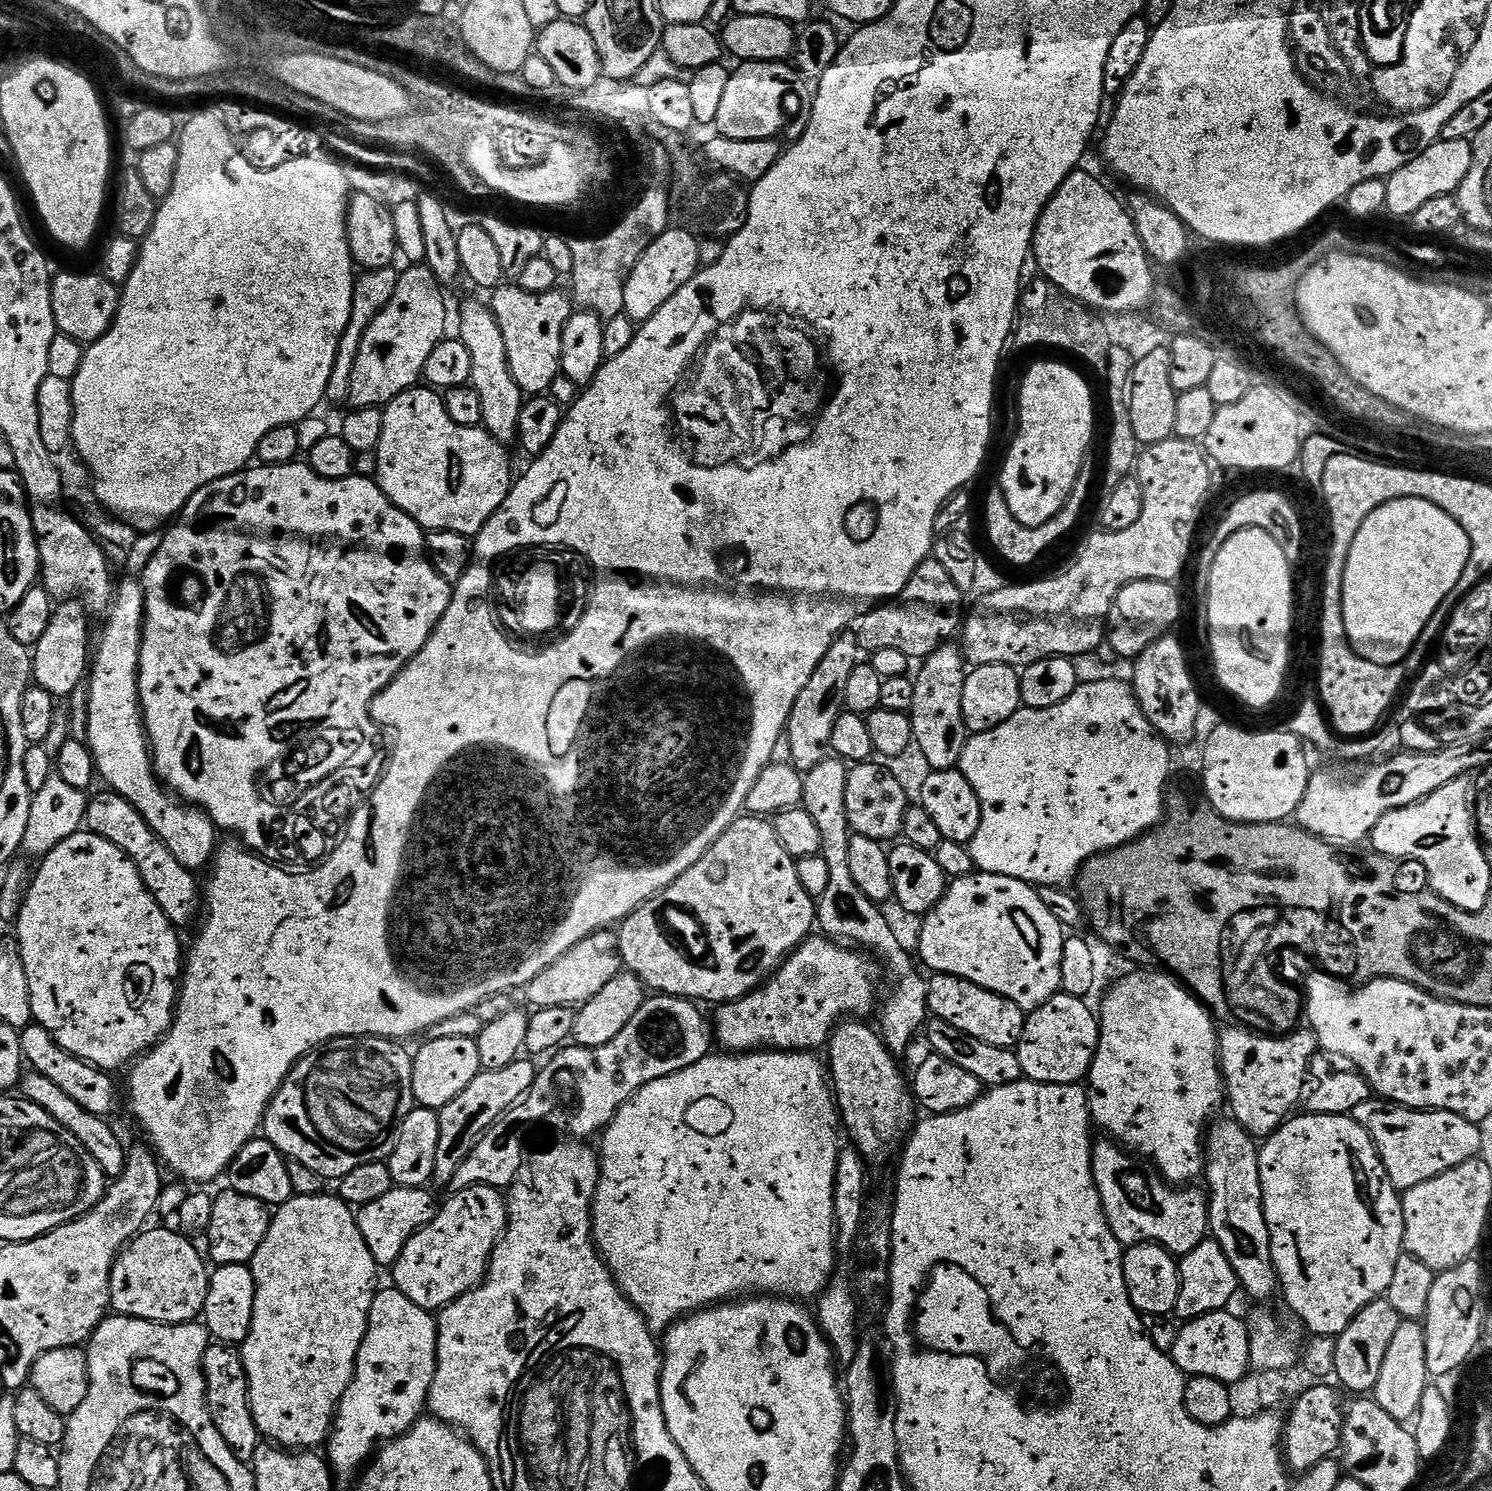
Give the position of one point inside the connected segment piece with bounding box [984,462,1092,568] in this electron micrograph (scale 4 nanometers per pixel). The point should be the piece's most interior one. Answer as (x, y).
(1018, 544)

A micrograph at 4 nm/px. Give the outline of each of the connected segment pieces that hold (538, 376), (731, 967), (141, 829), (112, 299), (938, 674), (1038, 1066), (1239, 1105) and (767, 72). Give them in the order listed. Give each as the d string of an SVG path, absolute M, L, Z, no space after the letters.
M501 286L491 293L490 307L506 338L506 358L514 382L518 382L521 392L529 397L547 393L550 382L558 378L560 355L562 354L562 330L564 323L572 317L574 304L560 290L530 294L518 286Z
M744 814L729 828L721 831L720 837L712 843L710 850L706 850L706 854L702 854L702 858L698 858L698 862L694 862L694 866L690 866L690 870L686 870L686 874L682 874L682 878L675 880L669 888L662 890L658 895L651 896L643 906L635 908L622 921L618 928L620 958L623 967L637 976L644 983L645 989L651 990L653 993L680 996L683 1000L694 1000L703 1002L705 1005L707 1005L706 1003L712 1004L711 1006L728 1004L732 1000L742 999L746 994L753 992L755 988L759 988L805 940L813 935L814 925L817 923L816 905L817 901L798 879L796 861L792 859L786 846L782 846L775 827L767 819Z
M111 790L103 791L88 801L84 815L87 831L98 834L98 838L106 838L106 842L114 842L122 854L130 857L140 872L146 890L150 890L154 902L162 906L162 914L166 914L177 929L184 930L187 924L195 925L202 912L202 888L196 885L197 873L188 871L182 862L178 862L178 858L174 858L174 854L170 854L170 850L166 850L162 838L150 830L146 818L142 818L142 814L138 814L138 810L134 810L126 798Z
M59 272L52 278L52 305L56 331L74 338L82 345L100 340L110 330L120 309L121 289L111 284L103 274L92 272Z
M949 642L942 645L934 654L919 665L920 673L915 673L914 679L914 706L911 710L912 717L912 739L915 747L920 747L924 760L931 771L956 768L962 758L962 750L968 745L969 731L966 722L962 718L962 686L966 675L966 661L961 645L956 642Z
M1057 994L1051 996L1041 1008L1027 1013L1022 1038L1015 1049L1027 1079L1037 1080L1039 1084L1080 1084L1087 1077L1100 1041L1100 1022L1097 1013L1088 1009L1088 1003L1087 999L1079 996Z
M1239 1026L1225 1029L1219 1037L1220 1070L1224 1074L1227 1107L1232 1107L1231 1115L1250 1135L1267 1138L1297 1111L1296 1103L1299 1100L1301 1103L1305 1095L1312 1057L1318 1051L1316 1035L1311 1030L1297 1030L1277 1038Z
M745 60L731 69L732 77L726 82L726 94L722 97L722 112L716 124L725 124L722 134L735 140L775 140L783 137L784 127L788 124L788 115L797 116L801 122L812 119L812 101L809 81L791 63L783 60Z

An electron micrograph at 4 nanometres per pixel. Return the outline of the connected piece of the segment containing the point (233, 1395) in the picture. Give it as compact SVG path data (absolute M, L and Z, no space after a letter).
M219 1342L209 1343L204 1355L204 1381L210 1418L214 1418L214 1426L218 1426L218 1434L222 1434L222 1442L230 1446L234 1458L245 1462L255 1460L256 1451L262 1446L262 1437L254 1422L248 1397L248 1379L239 1351L235 1347Z

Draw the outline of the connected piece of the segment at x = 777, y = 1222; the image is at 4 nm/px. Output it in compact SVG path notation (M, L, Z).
M761 1050L716 1055L703 1056L694 1062L694 1066L686 1066L686 1070L678 1070L639 1088L602 1133L604 1149L601 1147L598 1152L600 1181L592 1200L592 1238L617 1284L624 1289L624 1295L644 1315L649 1328L656 1334L667 1333L677 1320L702 1308L723 1304L733 1298L744 1298L749 1294L767 1294L772 1298L795 1298L800 1302L808 1302L811 1296L819 1297L827 1289L837 1271L834 1188L838 1159L836 1128L838 1132L842 1121L825 1065L821 1061L820 1065L812 1052Z

